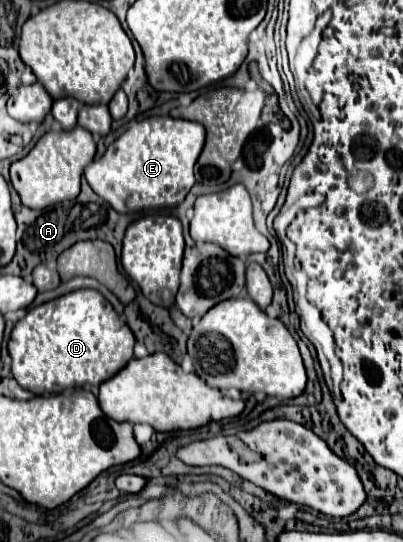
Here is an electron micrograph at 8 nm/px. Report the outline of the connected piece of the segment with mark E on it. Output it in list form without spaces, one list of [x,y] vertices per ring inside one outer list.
[[[149,116],[143,120],[133,120],[130,126],[113,142],[109,144],[107,152],[93,160],[85,168],[85,178],[95,194],[99,194],[103,200],[107,200],[117,212],[131,214],[151,208],[171,208],[185,200],[187,192],[195,184],[193,178],[193,166],[203,150],[205,144],[205,128],[199,122],[189,120],[177,120],[171,116]]]

